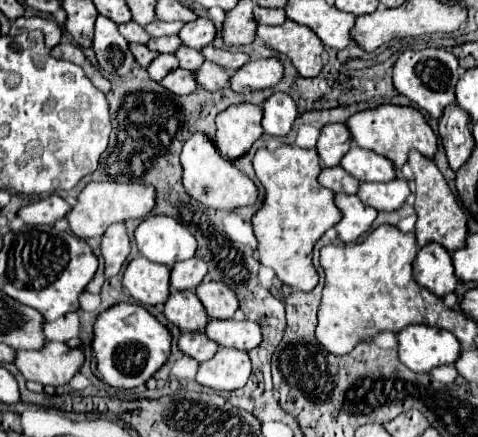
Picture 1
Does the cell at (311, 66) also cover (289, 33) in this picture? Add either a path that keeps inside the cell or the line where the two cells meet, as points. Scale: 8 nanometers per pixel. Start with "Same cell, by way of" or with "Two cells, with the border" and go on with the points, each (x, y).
Same cell, by way of (299, 53)

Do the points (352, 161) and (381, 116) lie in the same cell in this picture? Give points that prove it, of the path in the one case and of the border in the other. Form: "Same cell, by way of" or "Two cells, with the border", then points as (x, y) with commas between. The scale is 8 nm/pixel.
Two cells, with the border (352, 143), (355, 143), (359, 148), (372, 150), (377, 152), (377, 154), (381, 154), (381, 156), (385, 156), (385, 158), (393, 162), (395, 168)

